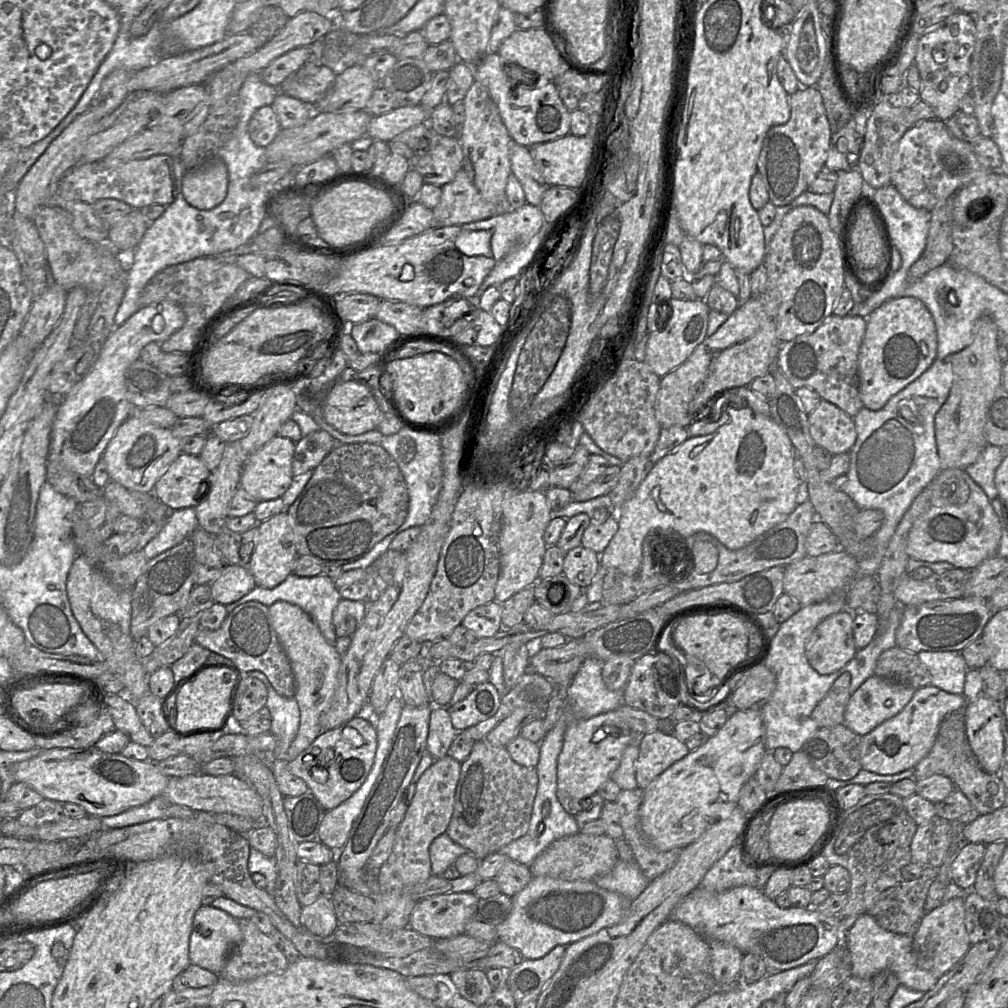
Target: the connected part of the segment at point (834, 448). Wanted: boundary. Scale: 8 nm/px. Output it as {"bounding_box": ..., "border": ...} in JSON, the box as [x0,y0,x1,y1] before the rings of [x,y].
{"bounding_box":[808,399,856,455],"border":[[[823,399],[808,415],[808,424],[815,446],[832,455],[848,453],[856,441],[854,418]]]}

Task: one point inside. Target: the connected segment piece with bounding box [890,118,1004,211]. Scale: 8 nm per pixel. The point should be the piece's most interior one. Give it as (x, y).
(929, 165)

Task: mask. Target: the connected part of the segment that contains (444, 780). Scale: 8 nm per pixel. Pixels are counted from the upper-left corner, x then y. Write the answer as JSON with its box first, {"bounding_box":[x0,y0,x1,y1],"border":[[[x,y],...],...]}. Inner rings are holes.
{"bounding_box":[372,754,461,930],"border":[[[447,754],[434,760],[417,781],[412,801],[396,829],[392,852],[378,870],[378,894],[374,898],[375,915],[372,923],[391,930],[409,927],[410,915],[417,902],[409,896],[409,889],[431,875],[429,847],[448,828],[453,814],[461,763]]]}

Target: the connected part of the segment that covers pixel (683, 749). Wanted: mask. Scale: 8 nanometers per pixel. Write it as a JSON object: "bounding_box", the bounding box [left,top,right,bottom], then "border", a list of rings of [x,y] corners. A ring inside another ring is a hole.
{"bounding_box":[636,730,690,789],"border":[[[657,730],[639,737],[639,757],[636,762],[636,781],[638,788],[645,789],[656,777],[690,752],[686,743],[672,732]]]}

